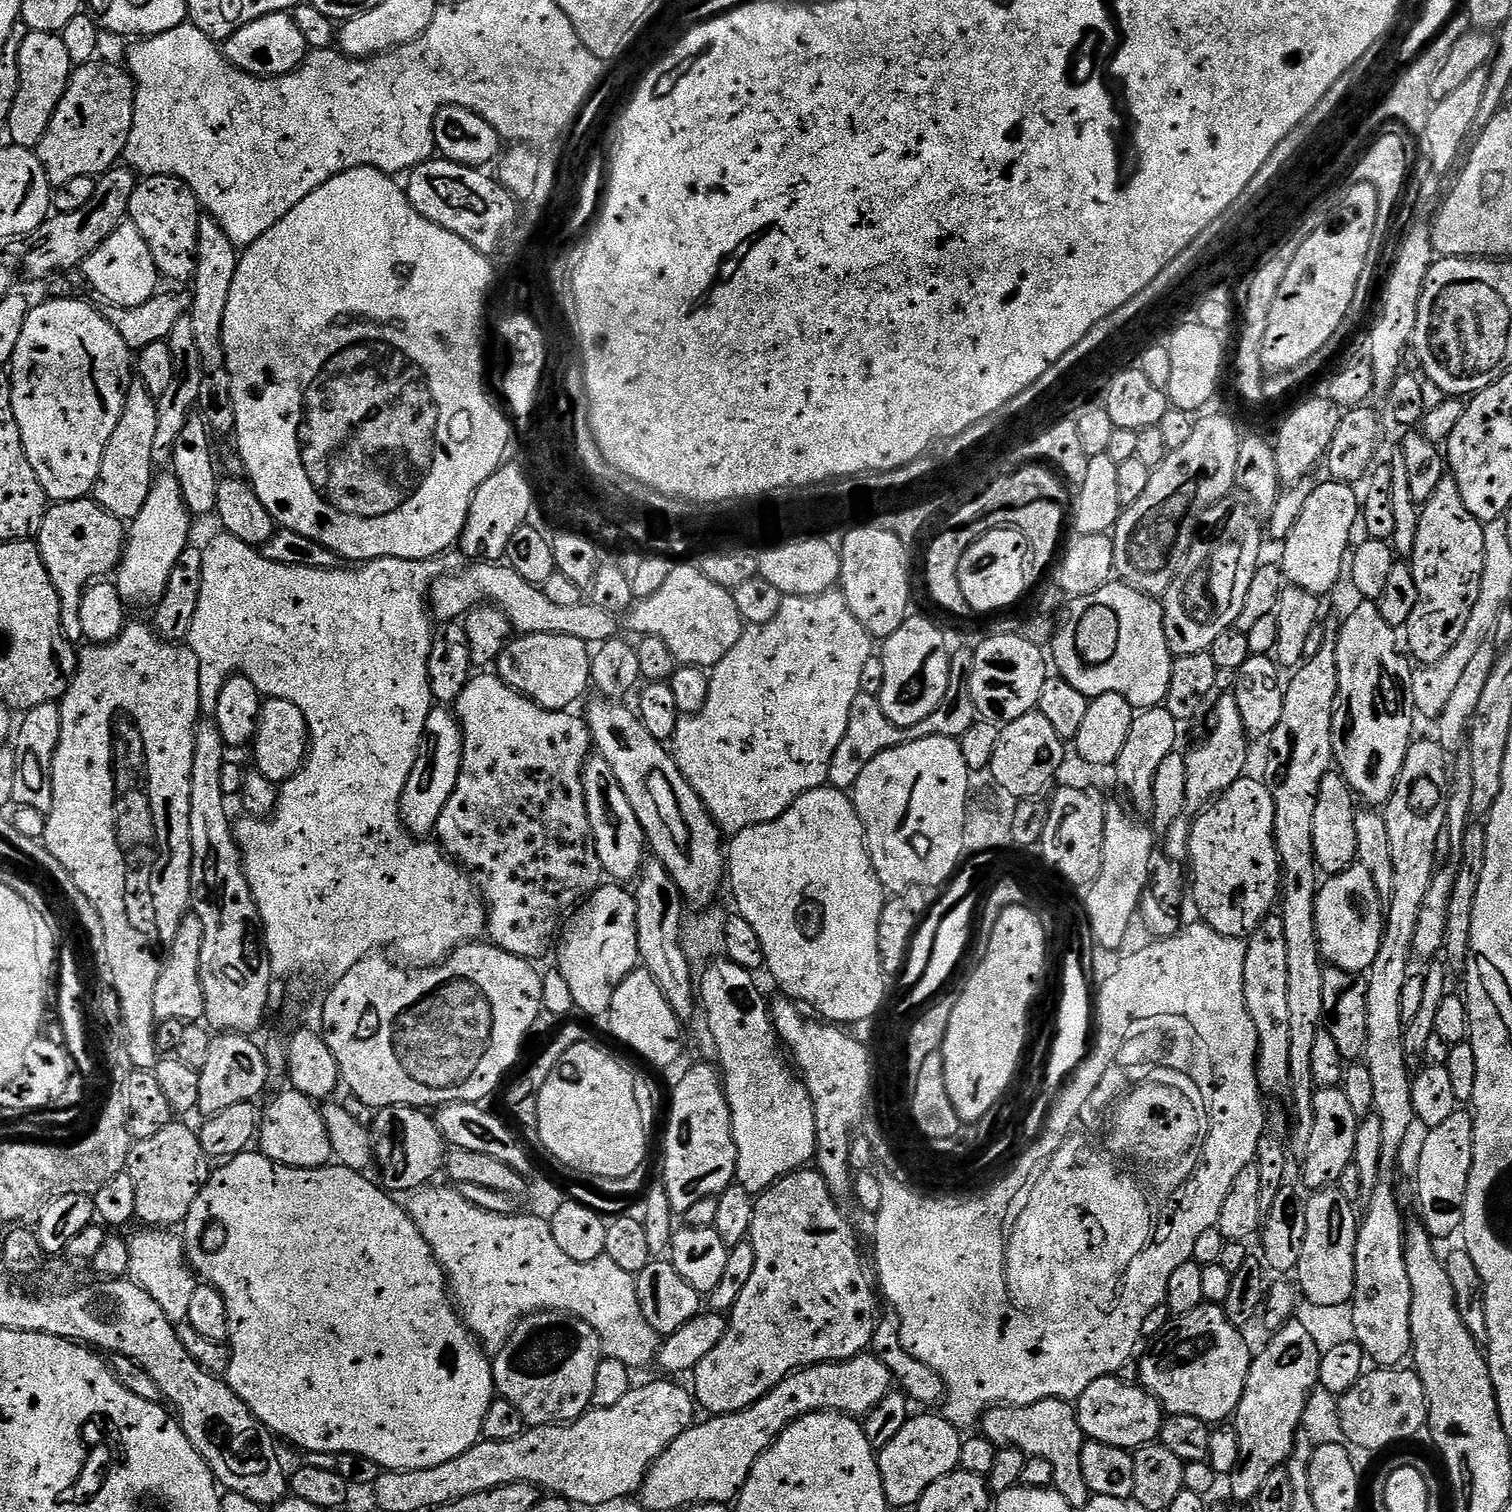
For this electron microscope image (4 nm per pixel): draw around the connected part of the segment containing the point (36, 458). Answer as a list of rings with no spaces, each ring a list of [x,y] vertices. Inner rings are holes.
[[[48,300],[45,304],[29,307],[28,317],[22,326],[22,335],[18,338],[18,347],[14,350],[14,358],[10,365],[10,379],[12,382],[12,405],[14,406],[14,418],[20,427],[22,434],[22,446],[26,450],[26,458],[30,466],[34,466],[34,474],[47,494],[49,501],[82,500],[95,489],[96,480],[102,470],[102,458],[106,454],[106,446],[110,442],[110,434],[114,434],[114,426],[118,426],[118,418],[122,418],[122,410],[126,406],[126,394],[128,387],[134,379],[134,352],[106,322],[103,311],[99,307],[91,308],[84,300]]]

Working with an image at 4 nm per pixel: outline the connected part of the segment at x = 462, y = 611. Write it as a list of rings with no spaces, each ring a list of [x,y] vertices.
[[[476,562],[461,571],[440,576],[432,583],[430,611],[437,621],[459,621],[477,606],[499,608],[521,636],[558,634],[578,638],[589,646],[599,646],[613,639],[621,620],[617,613],[602,610],[590,602],[581,602],[578,606],[557,606],[537,585],[526,582],[522,574],[504,562]]]

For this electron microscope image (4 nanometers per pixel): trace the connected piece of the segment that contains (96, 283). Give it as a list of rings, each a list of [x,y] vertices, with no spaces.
[[[130,222],[122,223],[90,258],[82,265],[82,273],[88,279],[88,284],[101,296],[101,301],[116,304],[120,308],[133,308],[142,306],[158,291],[158,285],[162,277],[156,269],[154,254],[150,254],[150,246],[146,246],[146,238],[138,234],[138,226]]]

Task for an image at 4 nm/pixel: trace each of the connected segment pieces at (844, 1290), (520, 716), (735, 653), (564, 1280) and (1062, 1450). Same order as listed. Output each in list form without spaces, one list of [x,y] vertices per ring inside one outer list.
[[[815,1170],[791,1172],[757,1195],[755,1202],[754,1222],[750,1233],[750,1242],[754,1246],[754,1274],[750,1274],[750,1282],[746,1282],[742,1294],[738,1294],[738,1302],[731,1310],[728,1329],[722,1342],[718,1342],[718,1346],[714,1346],[714,1350],[710,1350],[710,1354],[706,1354],[706,1358],[702,1358],[702,1362],[694,1369],[694,1377],[696,1376],[694,1399],[703,1411],[705,1408],[712,1416],[725,1416],[731,1412],[746,1410],[751,1404],[761,1400],[771,1388],[778,1386],[786,1377],[802,1368],[810,1368],[813,1364],[835,1364],[838,1360],[849,1360],[861,1355],[871,1345],[872,1335],[878,1323],[877,1289],[870,1276],[868,1281],[868,1276],[864,1273],[864,1264],[860,1261],[860,1248],[856,1245],[856,1236],[852,1233],[847,1218],[840,1213],[841,1205],[834,1199],[828,1183],[820,1172]]]
[[[476,674],[469,679],[468,685],[462,690],[462,694],[457,698],[454,705],[454,715],[460,721],[460,729],[464,735],[464,749],[462,750],[462,766],[458,774],[458,782],[454,786],[454,794],[450,794],[450,798],[446,802],[446,806],[442,810],[442,814],[436,823],[436,831],[434,833],[435,839],[438,841],[441,848],[444,850],[444,855],[449,858],[455,858],[462,865],[465,873],[472,877],[472,883],[480,889],[480,897],[488,909],[488,926],[486,929],[486,936],[491,943],[496,947],[506,950],[510,954],[522,957],[523,960],[530,960],[533,962],[540,962],[540,959],[547,954],[548,951],[553,951],[554,945],[558,940],[558,933],[561,931],[562,925],[565,923],[566,917],[583,901],[585,898],[592,895],[597,888],[602,884],[602,869],[598,862],[598,854],[594,846],[594,838],[592,837],[592,827],[590,826],[590,818],[586,814],[586,798],[584,797],[584,787],[582,786],[582,774],[584,773],[584,763],[588,761],[590,753],[593,751],[594,745],[592,736],[588,732],[588,725],[583,719],[580,720],[576,716],[571,716],[571,711],[565,710],[563,712],[552,712],[548,708],[540,708],[535,702],[529,700],[528,697],[523,696],[521,692],[516,692],[504,680],[500,679],[499,675],[491,674],[492,676],[484,676],[488,674]]]
[[[839,590],[823,592],[817,596],[785,596],[778,614],[774,614],[770,622],[745,627],[734,650],[730,650],[730,654],[726,654],[726,658],[722,658],[722,662],[711,669],[710,694],[706,698],[706,706],[702,706],[700,712],[681,715],[670,741],[670,755],[676,760],[678,770],[702,798],[706,810],[720,827],[721,833],[735,834],[755,824],[770,822],[786,814],[786,810],[790,810],[790,806],[794,806],[794,802],[802,794],[828,784],[830,758],[834,758],[834,750],[838,750],[838,742],[842,742],[842,734],[846,734],[846,722],[850,722],[850,706],[854,706],[854,698],[860,695],[859,682],[862,680],[866,660],[874,654],[872,647],[872,637],[868,635],[862,622],[858,622],[858,618],[850,614],[844,601],[844,593]]]
[[[425,1186],[411,1197],[410,1215],[422,1230],[422,1238],[443,1266],[448,1278],[450,1295],[469,1332],[485,1349],[499,1350],[508,1341],[509,1334],[519,1320],[534,1312],[566,1312],[586,1322],[600,1339],[601,1353],[607,1358],[618,1358],[628,1368],[639,1370],[657,1359],[662,1337],[646,1322],[642,1306],[638,1306],[635,1275],[616,1265],[609,1256],[602,1255],[594,1262],[574,1262],[554,1242],[551,1223],[531,1214],[504,1215],[482,1210],[462,1198],[455,1187]]]
[[[1043,1400],[1030,1406],[997,1406],[989,1408],[978,1421],[979,1431],[997,1449],[1016,1448],[1025,1457],[1046,1458],[1054,1466],[1054,1487],[1070,1502],[1073,1510],[1083,1510],[1092,1491],[1082,1478],[1082,1450],[1086,1443],[1084,1431],[1076,1417],[1076,1409],[1066,1400]]]

